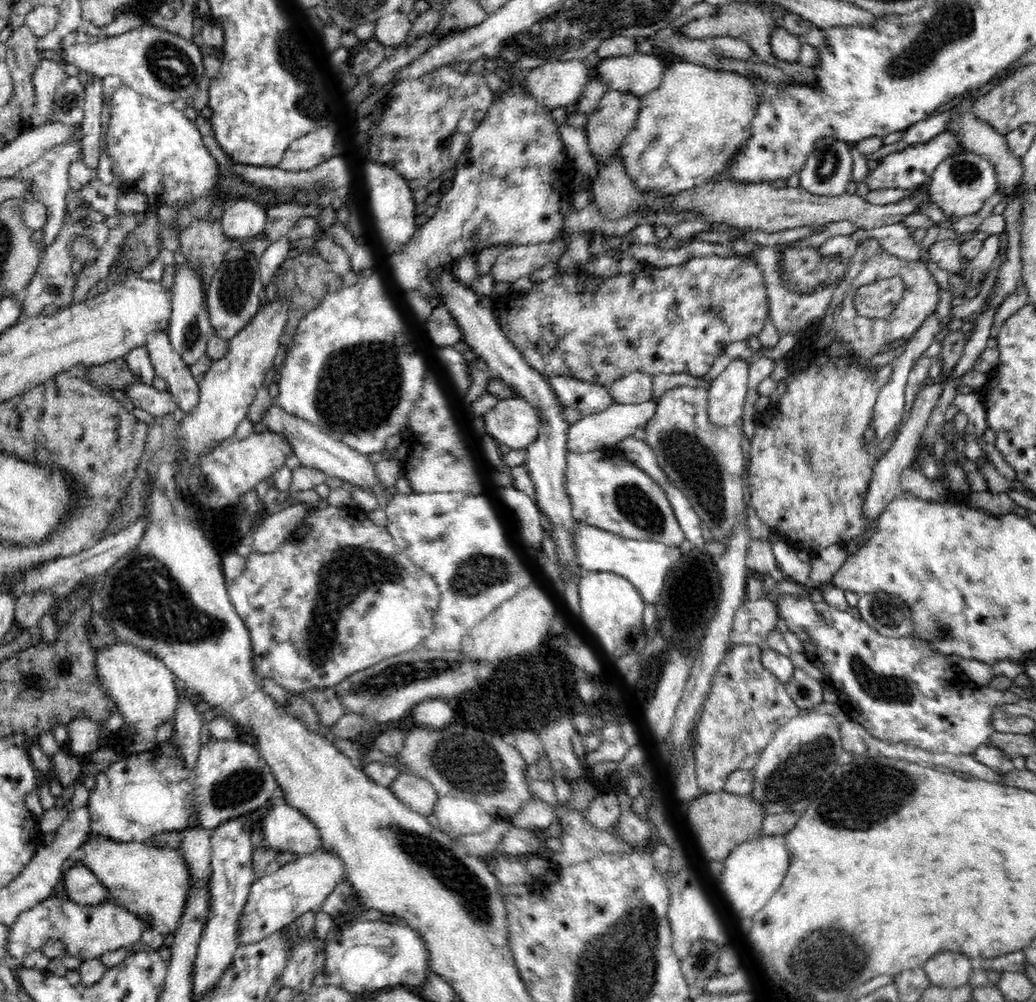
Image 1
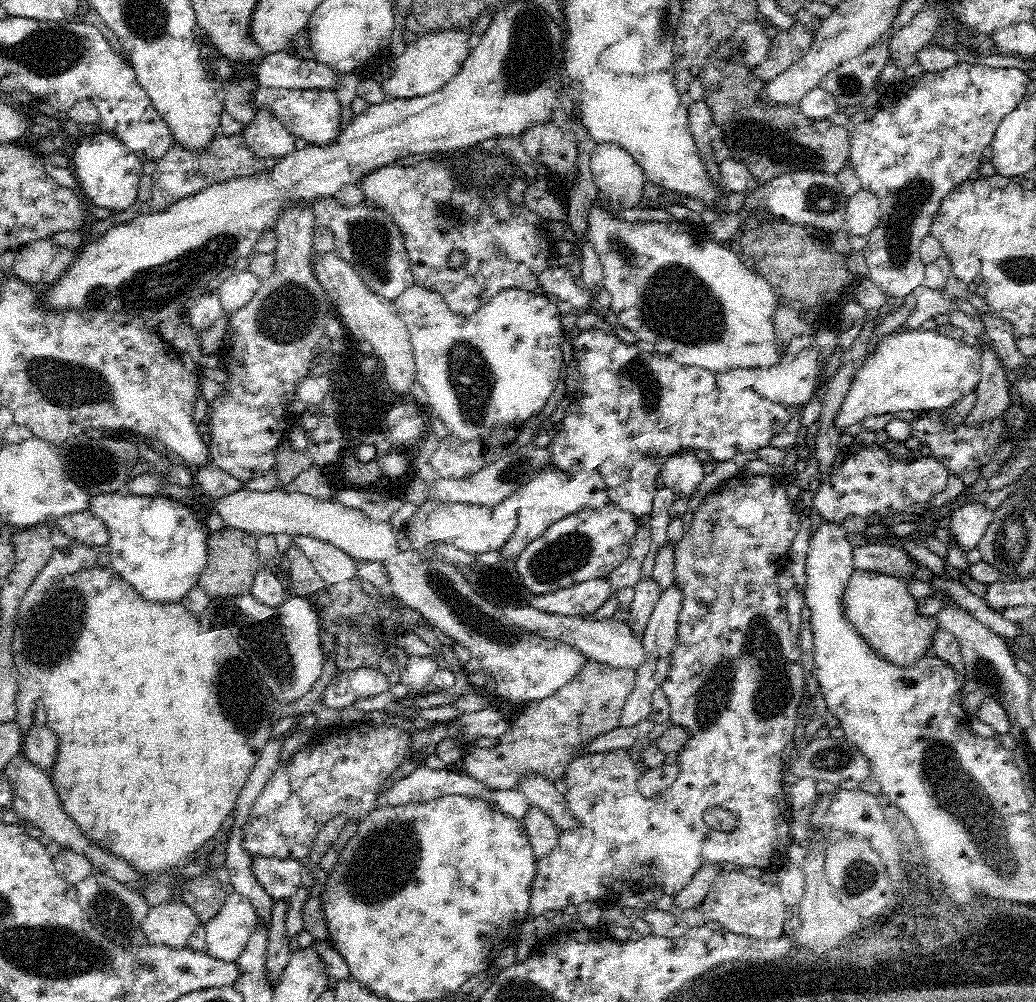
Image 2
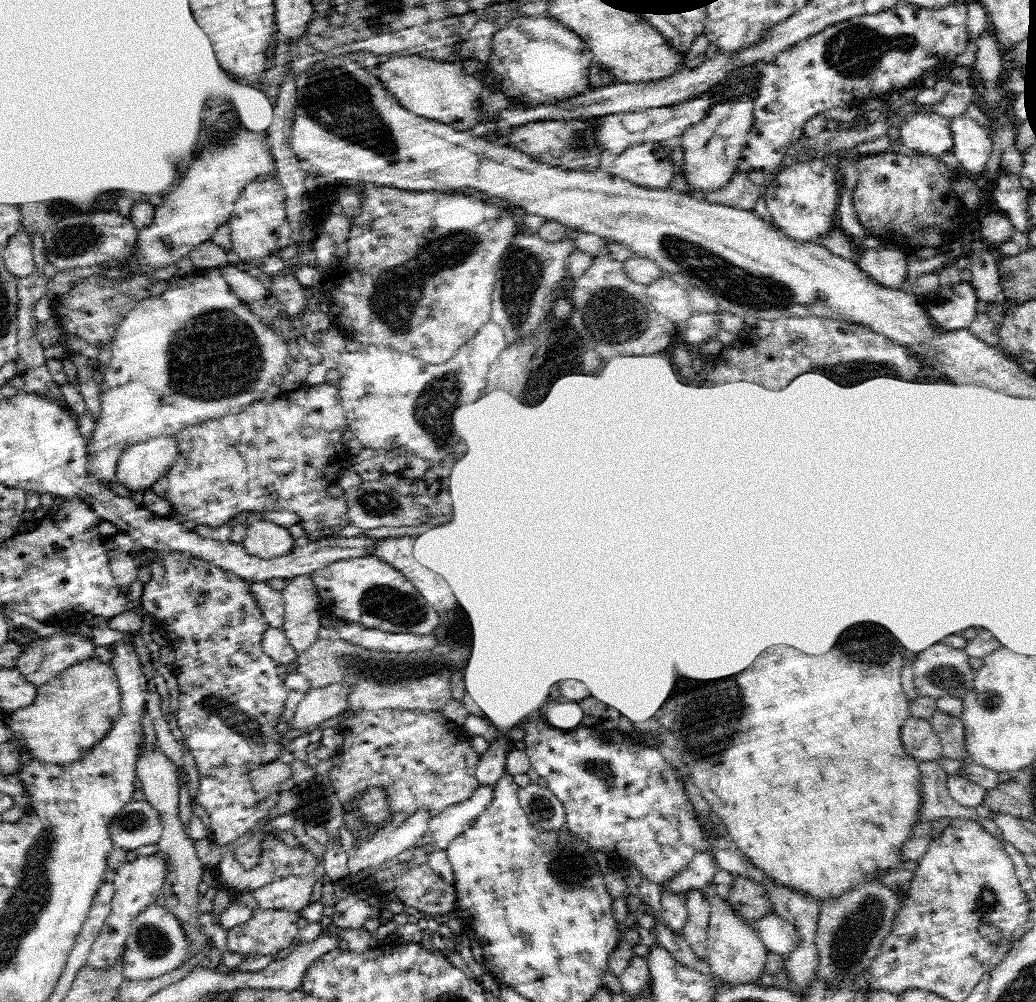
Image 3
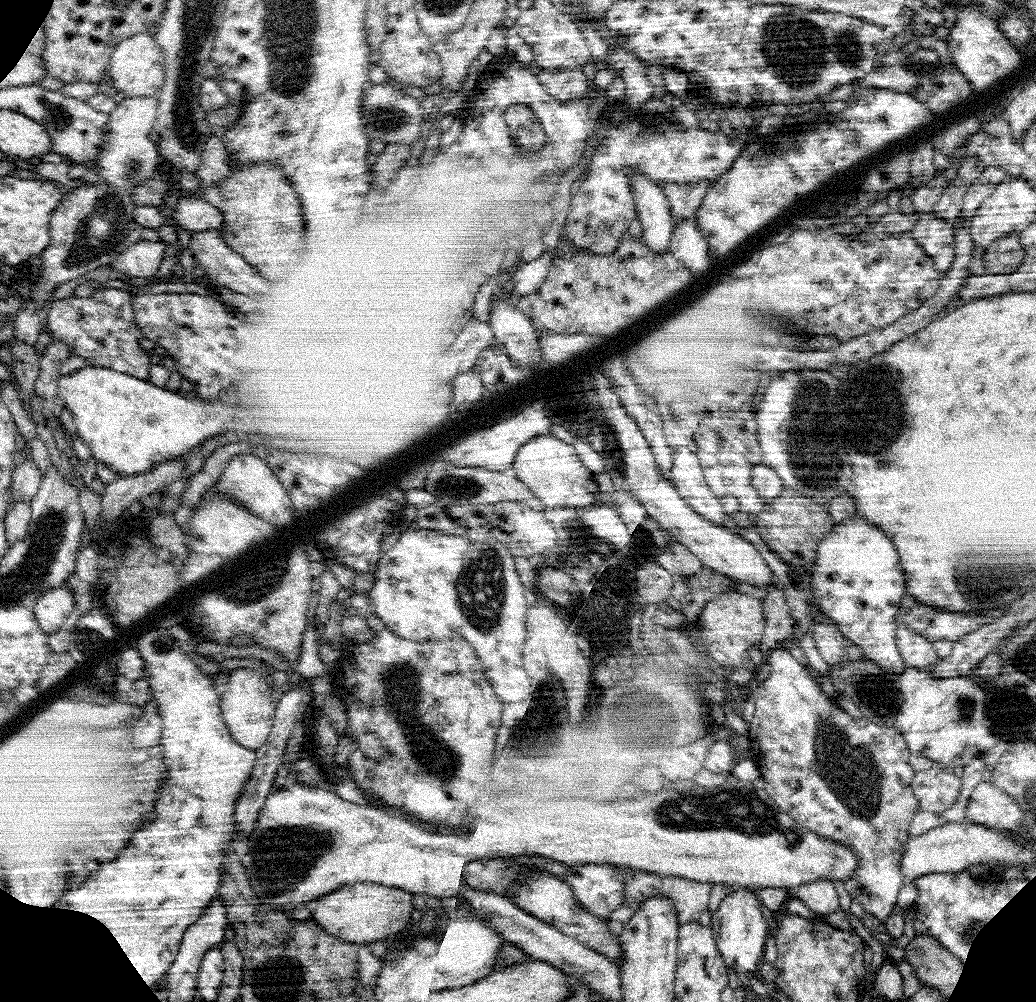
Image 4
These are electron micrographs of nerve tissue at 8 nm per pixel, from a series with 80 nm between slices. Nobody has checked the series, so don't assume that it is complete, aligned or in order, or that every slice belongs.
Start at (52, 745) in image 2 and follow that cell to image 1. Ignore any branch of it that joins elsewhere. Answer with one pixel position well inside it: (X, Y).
(952, 969)

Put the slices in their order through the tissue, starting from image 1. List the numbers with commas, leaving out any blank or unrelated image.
1, 3, 4, 2

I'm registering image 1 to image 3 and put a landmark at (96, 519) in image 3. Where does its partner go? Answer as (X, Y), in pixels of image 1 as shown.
(449, 257)

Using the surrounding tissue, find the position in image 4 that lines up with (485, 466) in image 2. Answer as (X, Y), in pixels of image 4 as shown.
(496, 505)

